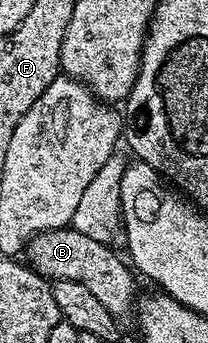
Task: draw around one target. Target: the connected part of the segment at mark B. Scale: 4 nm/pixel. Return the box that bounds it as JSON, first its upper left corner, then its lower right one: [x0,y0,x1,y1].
[27,226,137,318]

